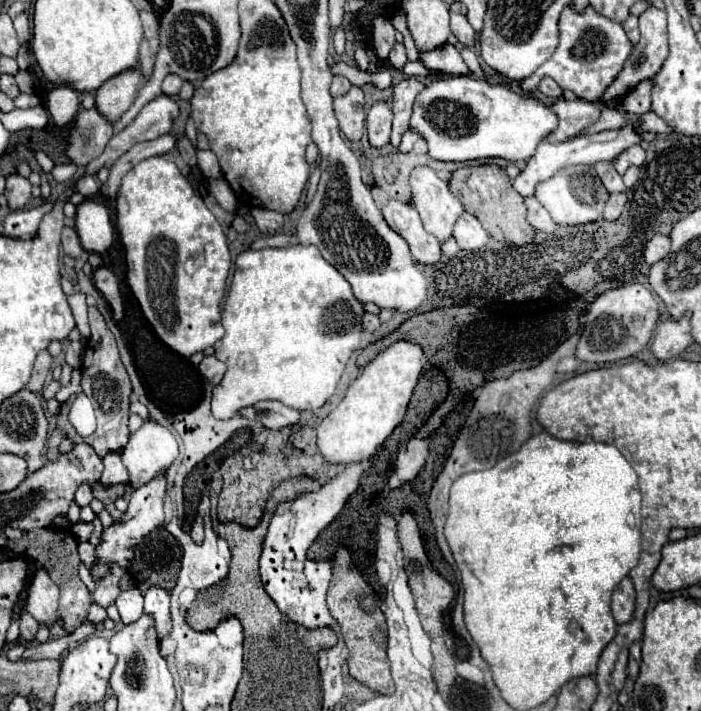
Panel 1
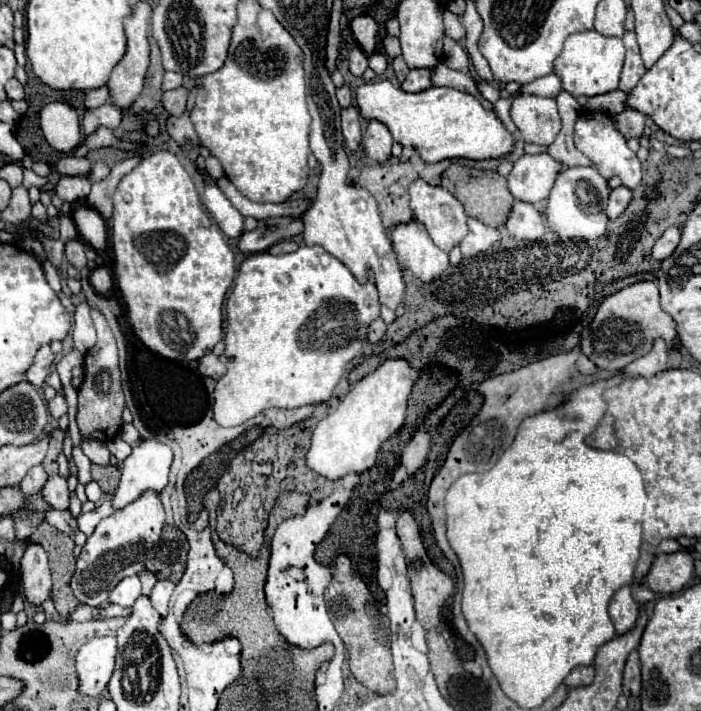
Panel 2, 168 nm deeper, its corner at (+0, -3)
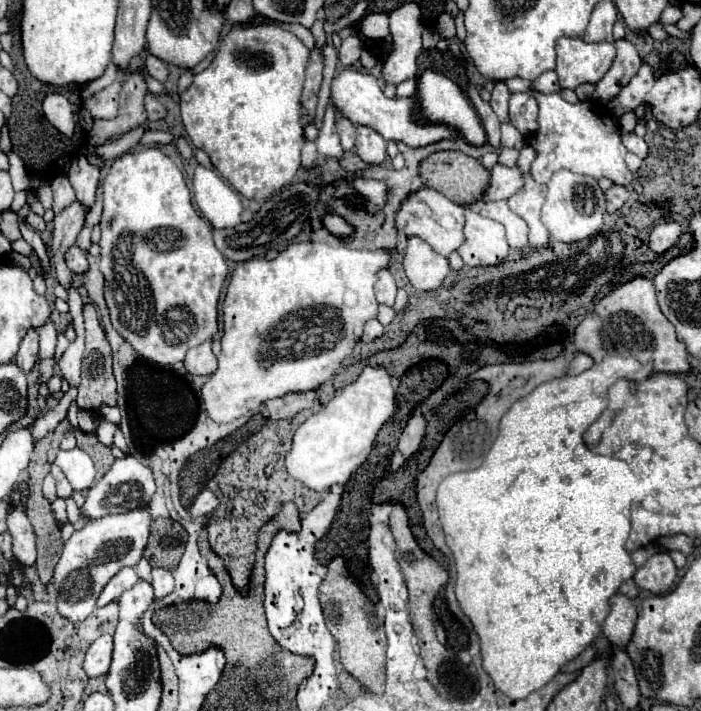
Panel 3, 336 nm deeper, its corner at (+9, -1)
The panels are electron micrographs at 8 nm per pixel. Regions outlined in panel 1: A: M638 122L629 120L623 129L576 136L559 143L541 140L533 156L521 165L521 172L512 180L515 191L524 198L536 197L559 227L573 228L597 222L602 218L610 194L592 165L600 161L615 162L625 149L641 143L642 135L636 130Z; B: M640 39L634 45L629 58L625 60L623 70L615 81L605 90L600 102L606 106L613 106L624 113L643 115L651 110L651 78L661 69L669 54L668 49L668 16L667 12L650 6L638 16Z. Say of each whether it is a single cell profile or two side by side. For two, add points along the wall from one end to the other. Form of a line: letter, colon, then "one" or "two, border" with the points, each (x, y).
A: two, border (591, 166), (582, 163), (564, 166), (541, 182), (535, 188), (534, 195)
B: two, border (649, 80), (645, 79), (637, 82), (612, 105)

